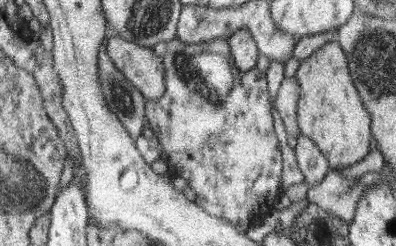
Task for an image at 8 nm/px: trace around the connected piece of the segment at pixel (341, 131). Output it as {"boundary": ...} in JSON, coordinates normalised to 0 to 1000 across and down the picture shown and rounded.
{"boundary":[[[843,122],[848,163],[826,171],[808,203],[798,207],[780,236],[760,244],[758,268],[745,297],[753,321],[758,366],[753,374],[750,415],[750,508],[765,561],[788,565],[798,593],[823,634],[831,675],[838,687],[896,671],[934,610],[934,455],[919,411],[909,398],[907,370],[899,366],[894,317],[886,289],[879,285],[874,211],[859,187],[854,163],[856,122]]]}

